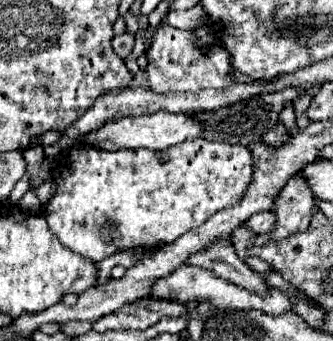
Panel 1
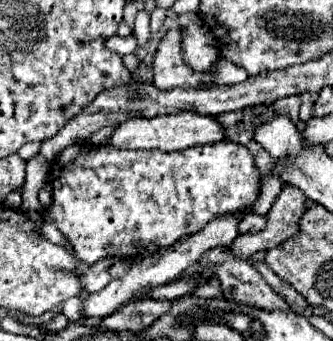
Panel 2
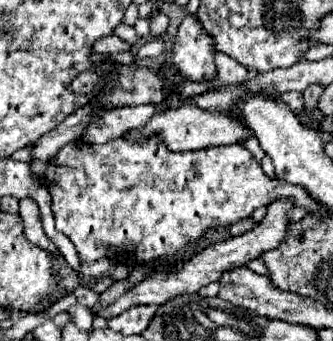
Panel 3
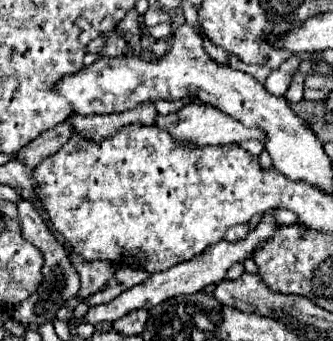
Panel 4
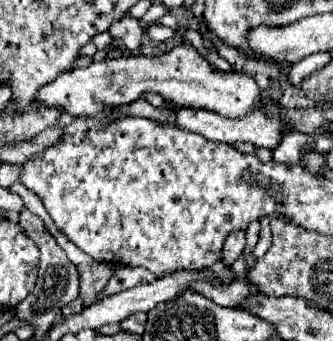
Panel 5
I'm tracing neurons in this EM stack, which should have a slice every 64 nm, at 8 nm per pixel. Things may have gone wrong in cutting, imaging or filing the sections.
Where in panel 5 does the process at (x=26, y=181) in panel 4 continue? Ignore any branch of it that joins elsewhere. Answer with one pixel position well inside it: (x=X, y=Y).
(x=9, y=174)

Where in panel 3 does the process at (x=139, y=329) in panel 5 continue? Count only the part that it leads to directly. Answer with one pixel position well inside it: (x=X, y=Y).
(x=134, y=321)

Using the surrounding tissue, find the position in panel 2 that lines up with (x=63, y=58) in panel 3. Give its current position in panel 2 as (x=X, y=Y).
(x=63, y=58)

